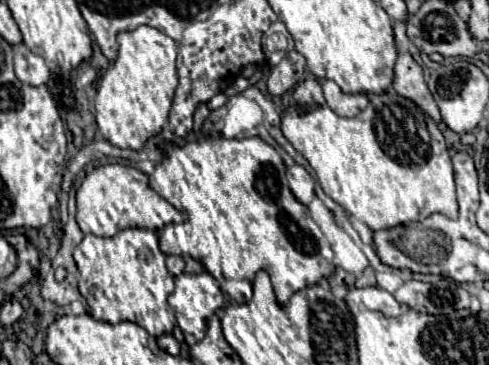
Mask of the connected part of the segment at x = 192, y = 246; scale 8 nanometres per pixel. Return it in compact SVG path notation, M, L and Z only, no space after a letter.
M207 135L203 137L203 141L189 141L185 145L175 145L171 141L163 141L161 143L161 149L163 149L163 161L159 165L155 165L155 171L149 175L149 183L151 187L163 197L167 199L179 213L187 215L187 221L183 223L169 223L165 227L161 227L157 231L157 237L159 237L159 249L165 253L165 255L189 255L193 257L195 261L199 261L219 283L221 291L227 293L229 297L233 297L237 303L247 303L251 299L251 291L253 291L253 277L259 269L265 269L269 275L271 275L271 283L273 283L273 289L275 289L275 295L277 295L277 301L281 305L285 305L291 297L291 293L307 287L307 285L313 285L317 283L321 277L329 277L333 271L335 271L335 265L333 265L333 251L331 251L331 245L329 241L325 239L325 235L321 233L321 229L317 227L317 223L311 219L309 215L309 209L305 205L299 203L299 219L297 219L297 199L293 197L289 185L287 185L287 177L285 177L285 171L287 167L283 165L279 153L269 145L265 143L261 137L245 137L245 139L227 139L227 137L221 137L221 135Z

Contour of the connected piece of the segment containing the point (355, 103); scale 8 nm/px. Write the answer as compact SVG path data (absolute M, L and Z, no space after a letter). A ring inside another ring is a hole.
M323 81L323 95L327 105L339 113L341 117L355 117L363 111L363 107L367 107L369 99L365 93L343 93L341 87L335 81Z

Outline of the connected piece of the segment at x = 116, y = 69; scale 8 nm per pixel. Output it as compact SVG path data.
M147 25L119 33L117 43L117 57L103 71L97 87L95 119L101 135L111 145L123 149L141 149L143 143L157 135L167 123L171 99L177 87L177 45L171 37Z

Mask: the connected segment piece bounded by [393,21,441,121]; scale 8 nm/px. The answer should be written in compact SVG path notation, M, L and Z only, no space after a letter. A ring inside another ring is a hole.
M393 21L393 33L395 33L395 45L397 45L397 63L393 67L393 89L411 101L415 101L429 117L435 121L441 121L439 109L425 85L423 69L415 59L409 55L409 37L405 35L405 21Z

